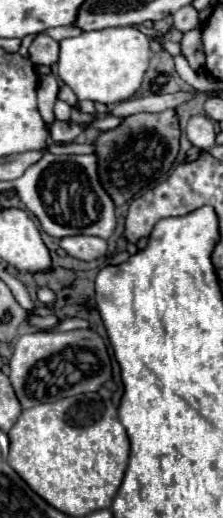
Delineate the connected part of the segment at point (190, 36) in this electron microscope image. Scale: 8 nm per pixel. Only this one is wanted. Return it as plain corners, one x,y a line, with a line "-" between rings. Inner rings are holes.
200,28
196,32
186,32
182,36
182,56
190,62
194,70
200,70
204,66
204,52
200,48

